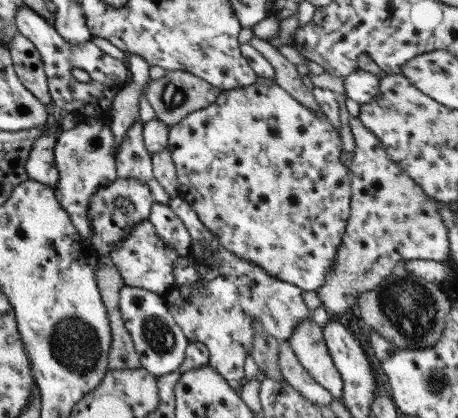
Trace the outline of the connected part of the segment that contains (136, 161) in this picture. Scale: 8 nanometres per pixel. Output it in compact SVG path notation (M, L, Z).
M141 119L135 120L123 138L123 144L116 149L116 175L119 181L129 177L141 179L151 187L155 203L167 205L171 197L153 174L152 156L143 142L142 128Z

